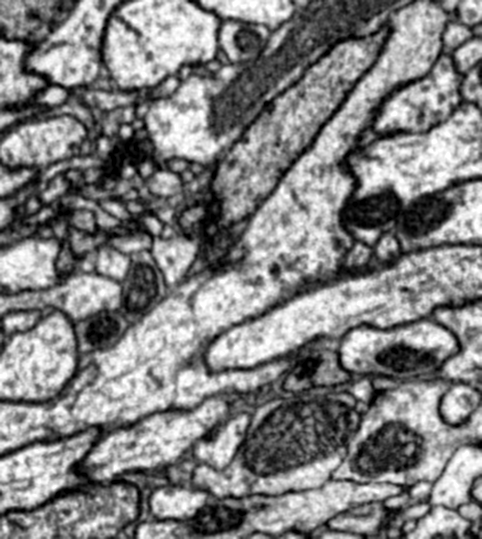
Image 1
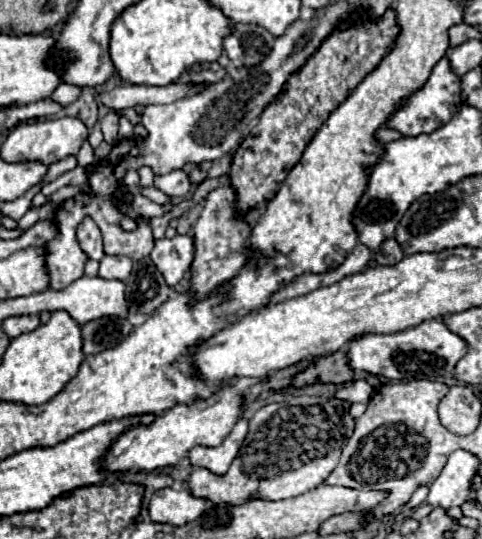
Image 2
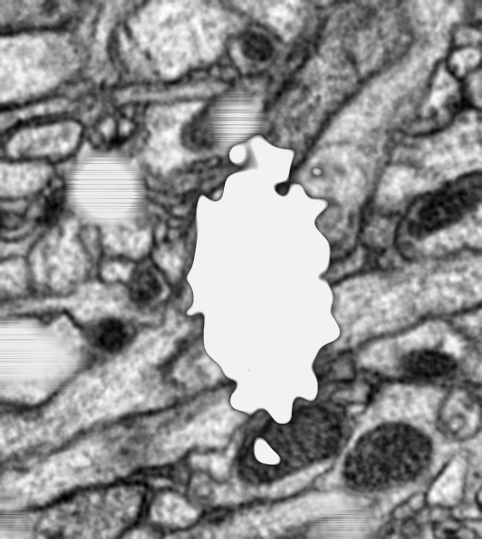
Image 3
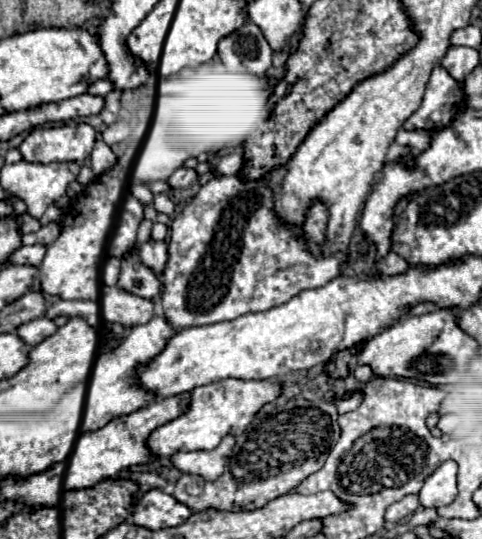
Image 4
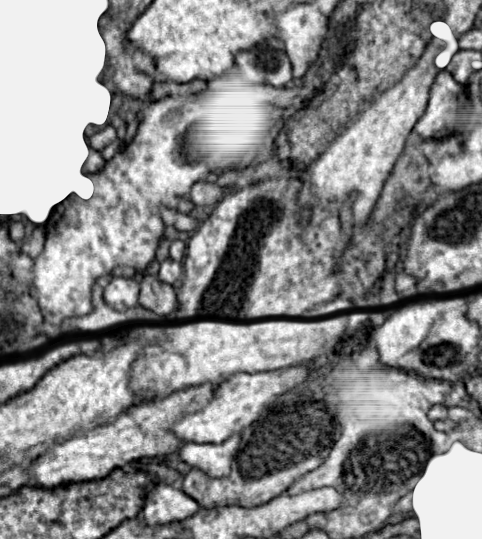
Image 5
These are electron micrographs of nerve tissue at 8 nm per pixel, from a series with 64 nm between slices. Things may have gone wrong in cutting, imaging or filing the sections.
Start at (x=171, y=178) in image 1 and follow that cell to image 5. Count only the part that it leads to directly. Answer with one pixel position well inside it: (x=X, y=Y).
(x=204, y=195)

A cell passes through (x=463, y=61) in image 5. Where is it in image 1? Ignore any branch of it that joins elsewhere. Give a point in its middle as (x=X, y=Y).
(x=469, y=55)

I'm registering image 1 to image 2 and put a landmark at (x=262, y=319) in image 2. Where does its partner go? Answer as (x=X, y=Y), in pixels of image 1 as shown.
(x=262, y=319)

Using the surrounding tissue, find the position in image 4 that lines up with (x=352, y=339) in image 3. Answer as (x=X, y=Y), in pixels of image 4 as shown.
(x=346, y=338)

